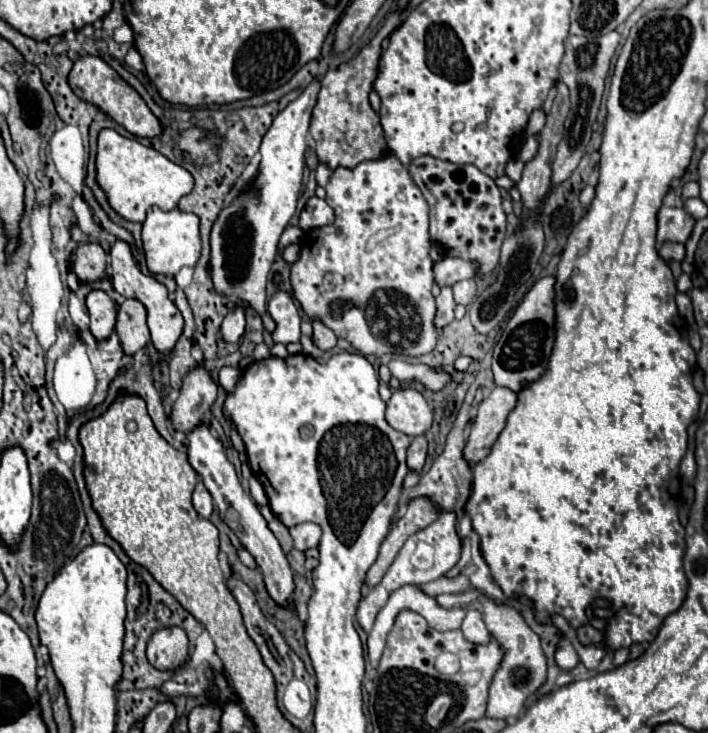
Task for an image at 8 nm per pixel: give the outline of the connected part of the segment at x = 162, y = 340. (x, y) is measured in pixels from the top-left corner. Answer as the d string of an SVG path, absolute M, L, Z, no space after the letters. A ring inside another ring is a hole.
M116 240L110 248L110 280L112 280L112 286L118 294L122 294L124 298L134 298L134 300L140 300L148 312L148 328L150 328L150 334L152 334L152 344L154 348L164 354L166 358L170 356L170 352L174 350L180 334L182 334L182 328L184 328L184 318L180 314L180 310L174 306L174 302L168 298L168 290L164 284L160 284L154 276L146 276L140 272L138 264L134 262L132 258L132 252L130 252L130 246L122 240Z

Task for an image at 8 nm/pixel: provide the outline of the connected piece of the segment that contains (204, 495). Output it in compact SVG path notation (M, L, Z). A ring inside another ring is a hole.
M202 480L196 484L196 490L192 494L192 504L194 504L194 508L196 508L196 512L198 512L200 518L210 518L210 514L214 510L214 504L212 504L212 496L206 490L206 486L204 486Z

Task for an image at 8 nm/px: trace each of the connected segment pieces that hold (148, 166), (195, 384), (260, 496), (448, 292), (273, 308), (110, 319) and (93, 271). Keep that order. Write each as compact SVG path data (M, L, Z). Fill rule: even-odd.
M104 128L98 134L98 156L96 156L96 182L98 186L104 190L108 204L124 218L130 222L144 222L146 218L146 210L150 206L160 206L162 210L174 210L178 206L178 200L186 194L190 194L190 190L194 188L194 178L192 174L174 164L172 160L168 160L166 156L162 156L158 150L148 148L144 144L140 144L138 140L132 138L124 138L120 136L116 130L112 128Z
M204 366L192 370L192 374L184 378L180 396L172 406L170 412L172 428L176 432L190 434L196 426L200 426L204 414L212 408L216 400L216 390L218 386L214 384L210 372Z
M252 476L250 478L250 494L252 494L252 498L256 500L256 504L258 506L266 506L268 504L268 498L266 498L266 492L264 492L264 488L262 488L262 484Z
M442 286L442 292L436 298L436 306L438 306L438 312L436 312L434 324L438 328L444 328L444 326L448 326L454 320L454 306L456 306L456 302L452 298L452 288L450 286Z
M278 290L268 302L268 314L276 322L272 340L280 344L292 344L300 340L300 314L288 292Z
M92 290L86 296L86 306L90 314L90 332L102 342L114 332L116 324L116 302L102 290Z
M88 242L88 244L78 246L72 270L80 282L96 282L96 280L108 278L104 248L96 242Z

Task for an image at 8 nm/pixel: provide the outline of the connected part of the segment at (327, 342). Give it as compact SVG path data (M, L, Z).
M314 320L312 326L314 326L314 334L312 334L314 344L316 344L320 350L332 350L332 348L336 346L336 336L334 336L334 332L332 332L330 328L326 328L326 326L324 326L322 322L318 322L318 320Z

